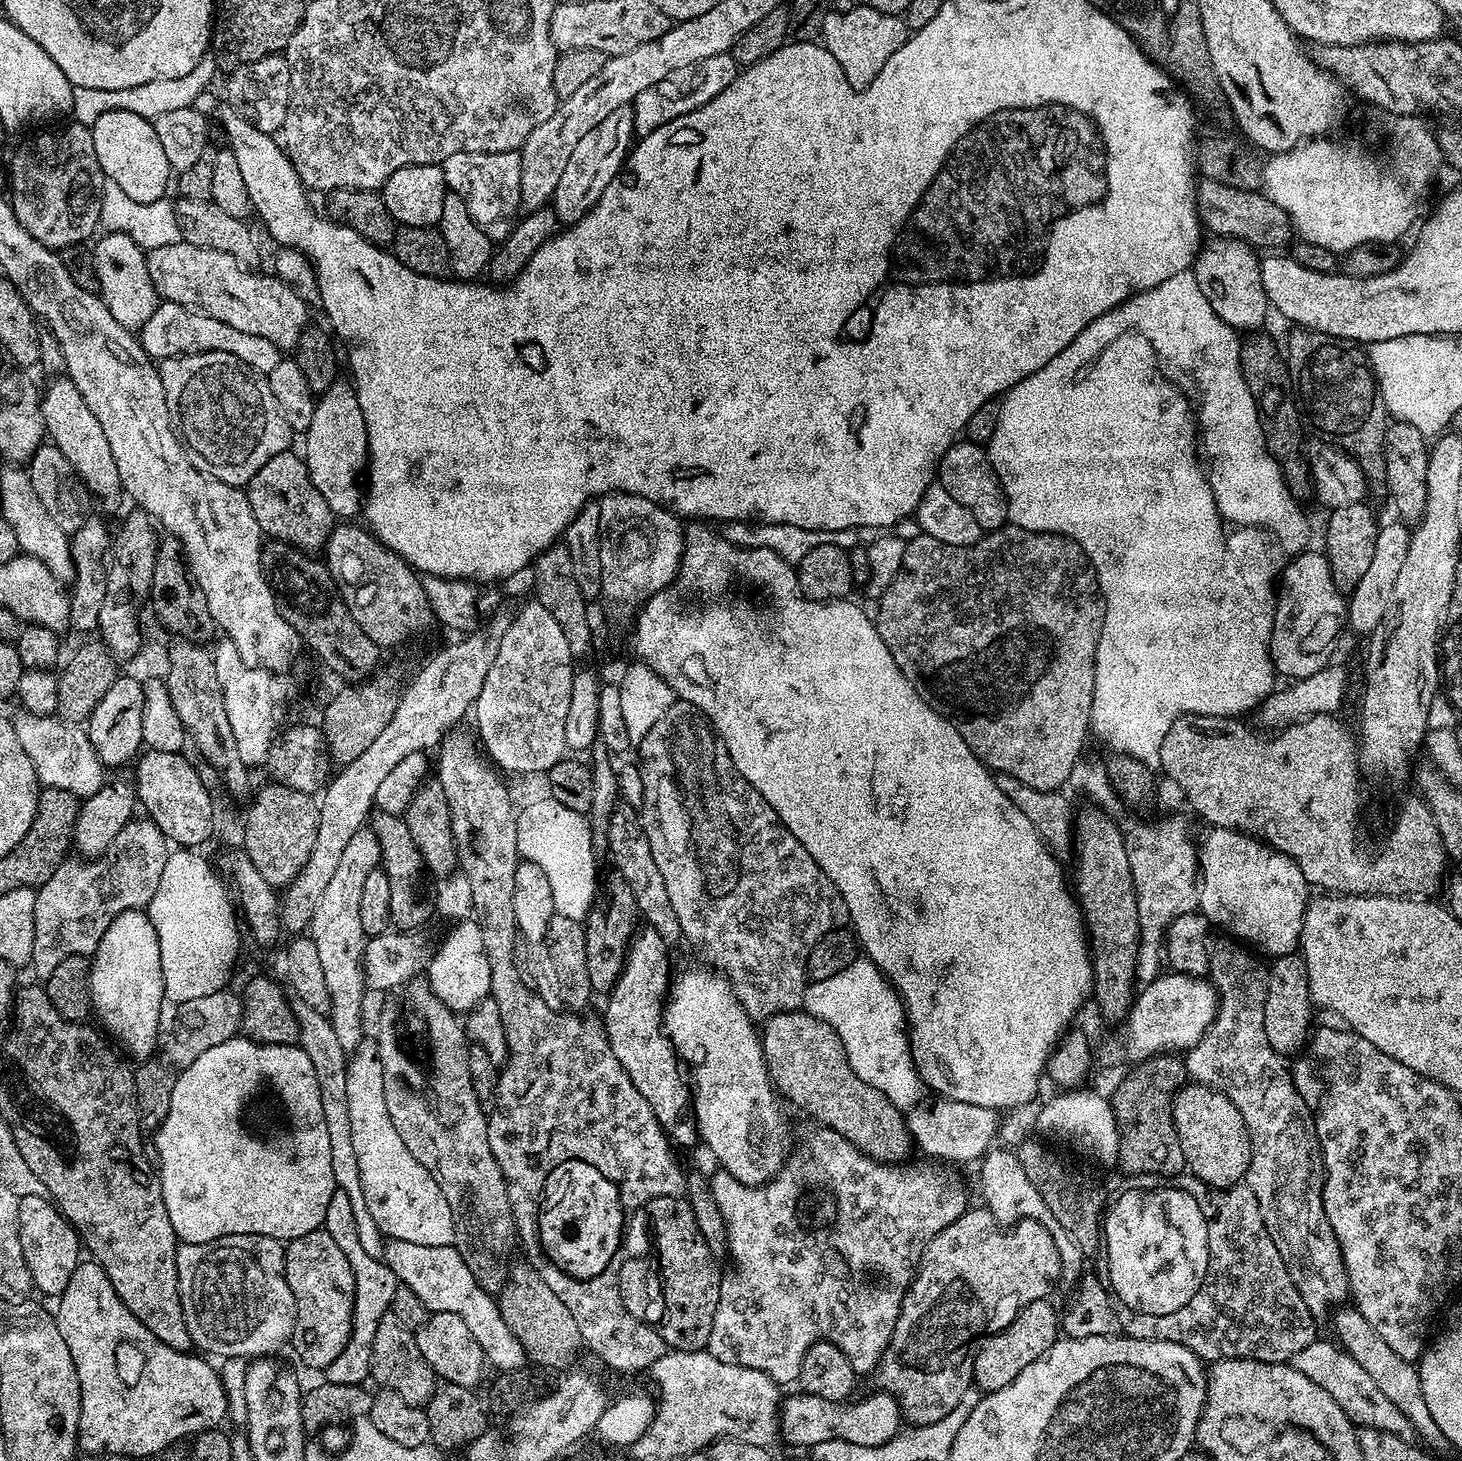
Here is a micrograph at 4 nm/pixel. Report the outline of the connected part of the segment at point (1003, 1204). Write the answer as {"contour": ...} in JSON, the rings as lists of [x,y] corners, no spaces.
{"contour":[[[999,1146],[993,1147],[979,1161],[978,1167],[980,1167],[980,1192],[984,1195],[983,1207],[989,1208],[997,1222],[1005,1226],[1017,1224],[1020,1220],[1033,1220],[1041,1224],[1050,1234],[1050,1238],[1054,1238],[1054,1246],[1058,1246],[1060,1280],[1069,1286],[1075,1285],[1085,1271],[1086,1254],[1076,1245],[1074,1238],[1070,1238],[1062,1222],[1058,1222],[1058,1218],[1050,1214],[1050,1206],[1042,1202],[1042,1194],[1034,1186],[1034,1182],[1026,1178],[1026,1170],[1022,1170],[1022,1162],[1018,1162],[1015,1151],[1007,1152]]]}

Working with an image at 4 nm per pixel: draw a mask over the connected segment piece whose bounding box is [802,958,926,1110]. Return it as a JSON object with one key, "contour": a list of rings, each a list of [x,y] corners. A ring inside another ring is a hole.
{"contour":[[[858,958],[846,970],[838,970],[834,978],[811,981],[804,989],[802,1008],[836,1029],[854,1074],[866,1086],[882,1090],[901,1110],[911,1110],[921,1103],[920,1091],[925,1091],[926,1085],[912,1060],[912,1046],[905,1028],[906,1009],[900,995],[872,960]]]}

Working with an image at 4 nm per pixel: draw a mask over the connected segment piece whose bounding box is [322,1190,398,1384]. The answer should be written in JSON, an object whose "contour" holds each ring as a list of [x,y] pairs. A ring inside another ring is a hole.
{"contour":[[[337,1191],[326,1206],[326,1218],[323,1231],[338,1242],[338,1247],[346,1254],[350,1266],[354,1270],[354,1314],[352,1315],[352,1333],[348,1339],[347,1383],[364,1384],[372,1374],[372,1347],[374,1346],[374,1330],[378,1330],[378,1322],[382,1322],[382,1314],[386,1314],[392,1306],[392,1299],[398,1287],[396,1276],[384,1260],[375,1260],[366,1254],[361,1239],[358,1238],[358,1222],[354,1222],[354,1209],[350,1207],[350,1197]]]}

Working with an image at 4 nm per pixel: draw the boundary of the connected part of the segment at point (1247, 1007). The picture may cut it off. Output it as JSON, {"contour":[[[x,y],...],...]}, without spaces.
{"contour":[[[1231,943],[1220,944],[1217,948],[1215,945],[1211,949],[1208,971],[1210,983],[1218,997],[1216,1016],[1204,1032],[1204,1037],[1194,1047],[1187,1049],[1188,1075],[1195,1083],[1225,1092],[1230,1102],[1238,1106],[1252,1139],[1246,1186],[1254,1190],[1254,1198],[1258,1198],[1264,1228],[1279,1250],[1298,1294],[1302,1294],[1302,1302],[1306,1302],[1313,1317],[1327,1317],[1334,1306],[1343,1305],[1349,1299],[1350,1289],[1338,1240],[1334,1238],[1334,1230],[1324,1209],[1324,1157],[1320,1151],[1320,1139],[1316,1136],[1313,1114],[1294,1086],[1289,1065],[1266,1038],[1264,1011],[1268,973],[1265,965],[1260,965],[1243,943]]]}

